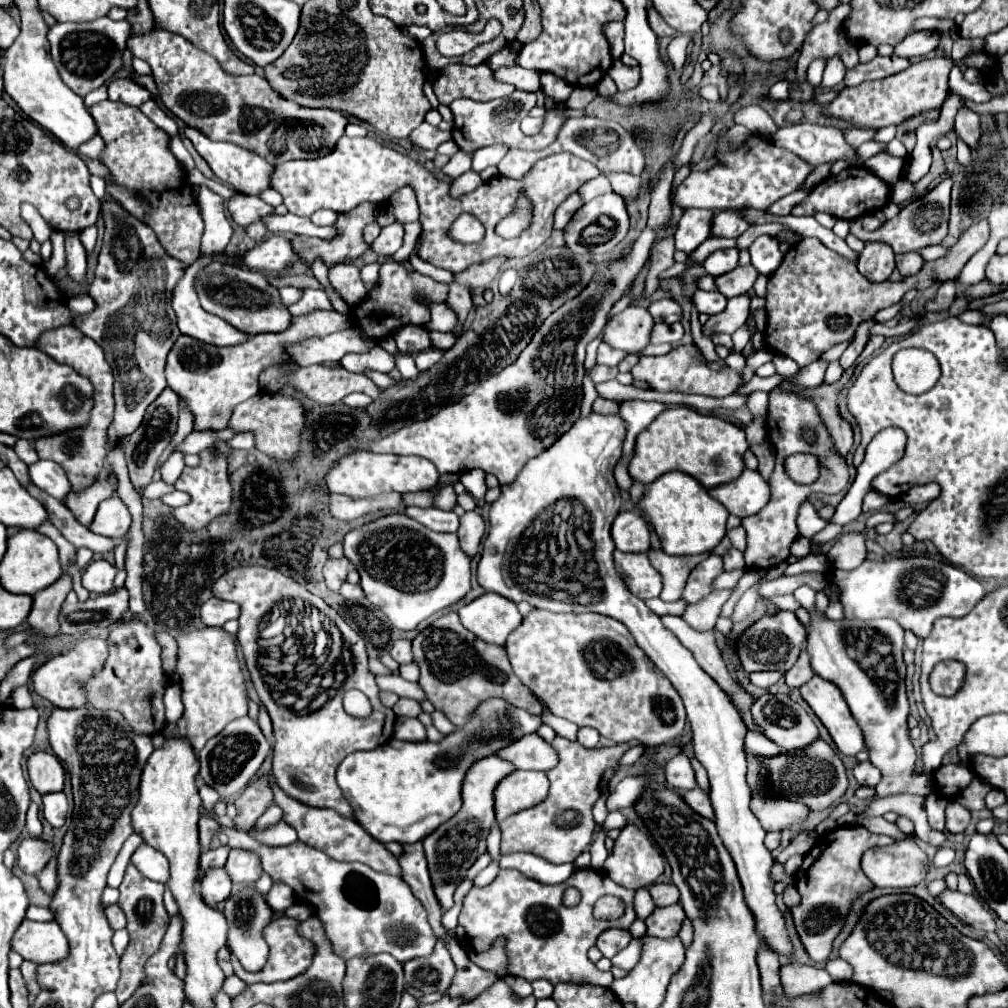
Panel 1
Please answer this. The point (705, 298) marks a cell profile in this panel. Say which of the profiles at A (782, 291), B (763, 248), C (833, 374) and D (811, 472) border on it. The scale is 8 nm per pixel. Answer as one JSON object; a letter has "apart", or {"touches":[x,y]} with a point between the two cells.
{"A":"apart","B":"apart","C":"apart","D":"apart"}

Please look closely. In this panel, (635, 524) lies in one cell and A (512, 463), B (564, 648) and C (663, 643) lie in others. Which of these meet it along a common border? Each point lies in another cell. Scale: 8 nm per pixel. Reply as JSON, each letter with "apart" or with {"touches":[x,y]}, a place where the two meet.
{"A":"apart","B":"apart","C":{"touches":[610,530]}}

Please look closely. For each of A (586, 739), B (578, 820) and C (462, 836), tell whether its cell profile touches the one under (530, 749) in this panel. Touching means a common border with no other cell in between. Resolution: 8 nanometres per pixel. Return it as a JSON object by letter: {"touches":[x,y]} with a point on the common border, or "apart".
{"A":"apart","B":{"touches":[556,754]},"C":{"touches":[504,760]}}

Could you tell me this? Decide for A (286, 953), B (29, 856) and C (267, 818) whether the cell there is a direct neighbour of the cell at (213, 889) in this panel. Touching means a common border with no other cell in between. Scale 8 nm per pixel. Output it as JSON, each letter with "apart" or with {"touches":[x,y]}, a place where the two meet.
{"A":"apart","B":"apart","C":"apart"}

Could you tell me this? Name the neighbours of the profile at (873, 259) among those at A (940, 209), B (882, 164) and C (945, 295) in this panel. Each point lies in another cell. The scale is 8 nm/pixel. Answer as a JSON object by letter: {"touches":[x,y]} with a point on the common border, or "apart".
{"A":{"touches":[884,242]},"B":"apart","C":"apart"}

